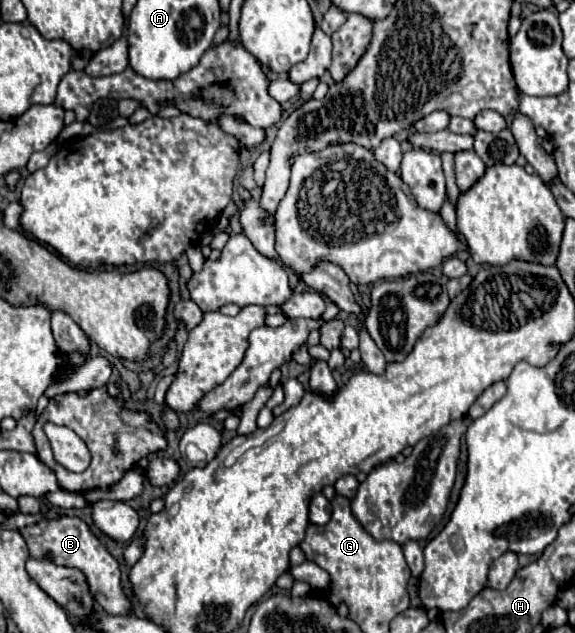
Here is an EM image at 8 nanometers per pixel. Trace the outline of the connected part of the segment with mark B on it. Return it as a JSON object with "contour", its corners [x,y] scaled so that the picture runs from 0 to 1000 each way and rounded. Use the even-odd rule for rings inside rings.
{"contour":[[[103,814],[99,820],[75,820],[68,826],[47,829],[33,836],[40,845],[50,880],[57,883],[92,883],[92,889],[113,893],[113,896],[130,896],[144,902],[155,934],[162,937],[169,956],[176,956],[186,968],[193,972],[221,972],[228,965],[228,953],[217,943],[210,930],[210,905],[207,905],[207,889],[190,877],[183,861],[155,839],[151,826],[141,823],[137,817],[127,814]]]}

